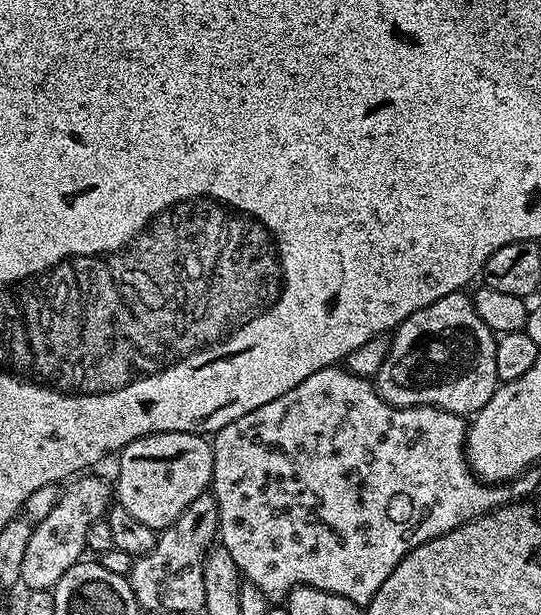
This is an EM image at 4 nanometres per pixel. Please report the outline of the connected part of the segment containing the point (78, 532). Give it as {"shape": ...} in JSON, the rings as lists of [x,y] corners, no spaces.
{"shape":[[[89,476],[74,477],[62,489],[59,504],[47,512],[42,522],[32,527],[30,543],[23,557],[21,578],[29,590],[52,590],[67,568],[82,561],[84,554],[81,553],[86,553],[87,532],[91,532],[91,524],[102,521],[108,515],[111,505],[110,483],[108,486],[101,478],[85,477]]]}

